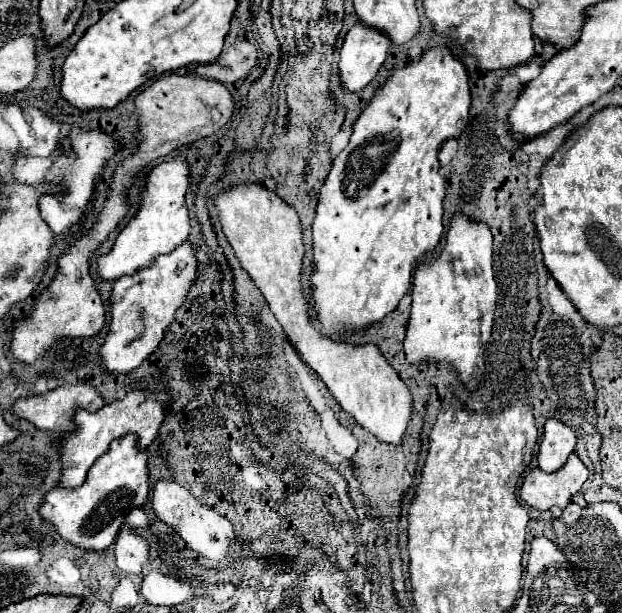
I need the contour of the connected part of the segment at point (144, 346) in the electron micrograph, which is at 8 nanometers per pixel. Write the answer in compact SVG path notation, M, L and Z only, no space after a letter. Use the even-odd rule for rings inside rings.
M185 241L181 247L177 247L175 251L171 251L169 255L159 255L155 257L155 261L147 267L137 269L137 273L133 275L125 275L119 277L113 285L111 291L111 323L109 323L109 333L105 343L101 345L101 357L107 365L109 371L117 371L117 373L129 373L135 367L139 367L161 343L165 329L171 325L171 321L175 319L175 311L185 303L191 285L197 281L199 271L197 271L197 257L195 257L195 249L189 241Z

